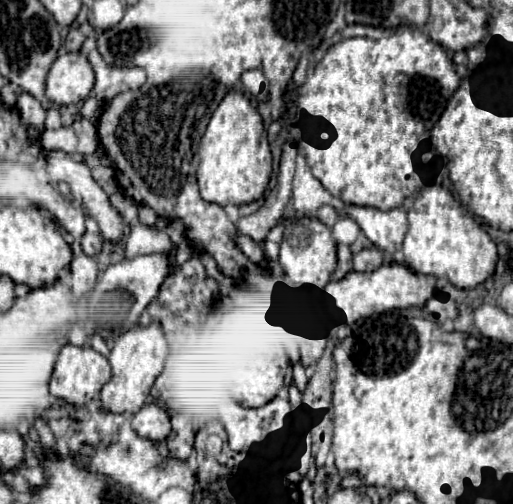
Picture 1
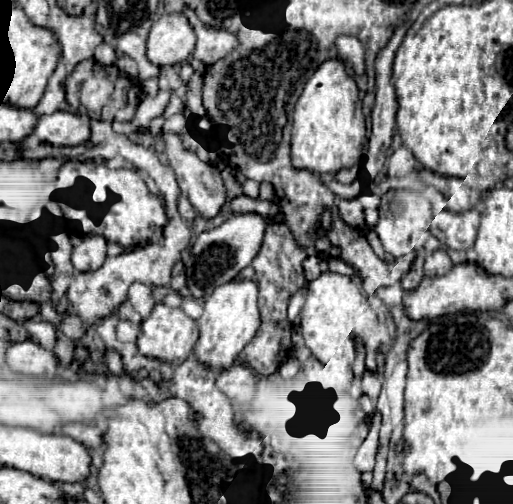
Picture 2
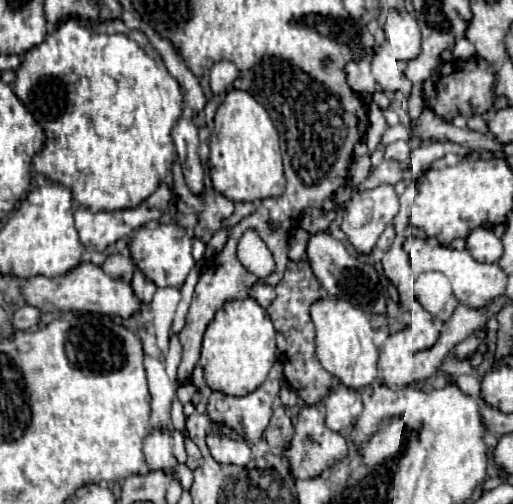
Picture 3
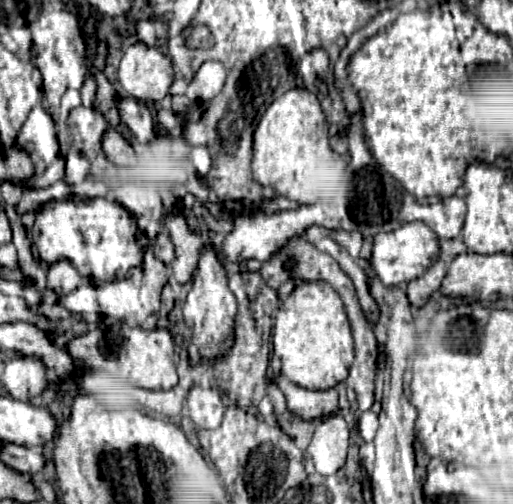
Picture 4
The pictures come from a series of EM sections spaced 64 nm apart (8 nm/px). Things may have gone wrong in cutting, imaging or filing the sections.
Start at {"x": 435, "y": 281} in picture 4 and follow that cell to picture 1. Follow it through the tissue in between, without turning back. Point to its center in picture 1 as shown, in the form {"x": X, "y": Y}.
{"x": 371, "y": 259}

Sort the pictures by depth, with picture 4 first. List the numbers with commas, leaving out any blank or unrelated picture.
4, 3, 2, 1

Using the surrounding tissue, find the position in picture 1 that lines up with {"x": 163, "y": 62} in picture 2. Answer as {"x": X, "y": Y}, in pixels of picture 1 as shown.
{"x": 67, "y": 99}

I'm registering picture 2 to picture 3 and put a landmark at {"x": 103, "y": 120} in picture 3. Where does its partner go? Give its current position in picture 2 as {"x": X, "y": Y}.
{"x": 468, "y": 89}

